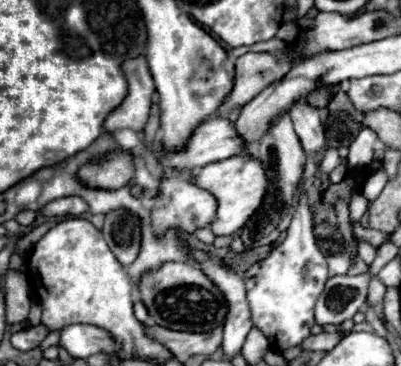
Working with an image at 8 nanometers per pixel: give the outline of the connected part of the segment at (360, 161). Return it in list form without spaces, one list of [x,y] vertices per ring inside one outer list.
[[[364,127],[360,131],[360,135],[354,139],[354,143],[350,145],[350,167],[366,167],[372,163],[372,159],[368,159],[368,151],[372,153],[372,143],[376,139],[376,133],[368,127]]]

